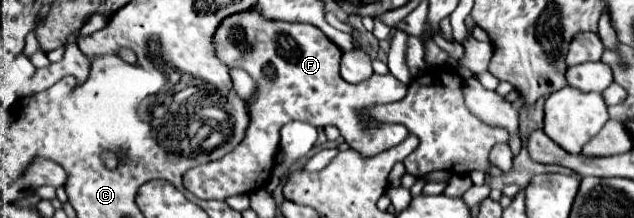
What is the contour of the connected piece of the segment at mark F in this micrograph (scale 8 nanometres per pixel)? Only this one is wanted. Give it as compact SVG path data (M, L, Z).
M261 21L247 43L243 69L257 81L255 117L251 117L245 139L231 153L185 173L185 189L199 195L199 199L223 201L231 195L251 193L269 183L279 149L279 129L289 121L309 121L313 127L335 125L347 145L361 157L375 157L399 145L409 135L403 125L383 125L373 131L359 125L361 109L377 103L401 101L407 95L407 85L397 81L391 73L373 75L357 85L343 81L339 75L339 47L313 25Z

